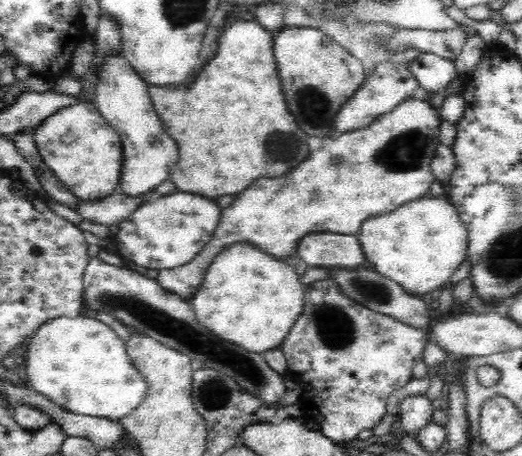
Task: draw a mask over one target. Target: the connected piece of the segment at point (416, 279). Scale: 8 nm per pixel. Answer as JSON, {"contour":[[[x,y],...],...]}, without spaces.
{"contour":[[[427,194],[422,198],[416,198],[392,212],[365,220],[361,227],[356,236],[372,268],[382,276],[397,282],[410,294],[426,294],[448,283],[454,271],[467,260],[469,239],[466,225],[461,221],[458,209],[445,195],[434,197]]]}

